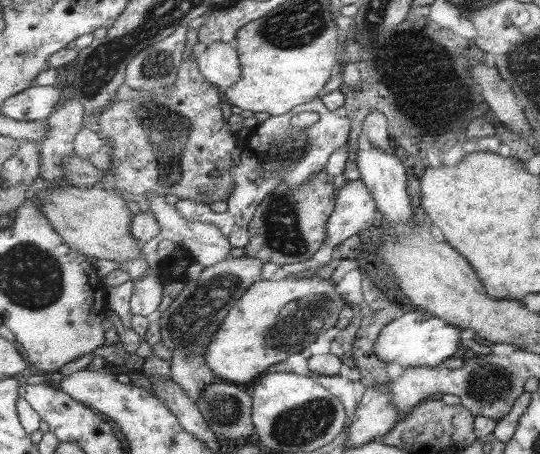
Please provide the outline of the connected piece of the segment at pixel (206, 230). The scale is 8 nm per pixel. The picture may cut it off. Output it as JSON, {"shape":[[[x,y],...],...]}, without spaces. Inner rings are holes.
{"shape":[[[148,193],[145,197],[150,200],[150,213],[156,217],[161,226],[161,238],[188,248],[194,257],[195,264],[202,265],[205,268],[214,267],[218,263],[230,259],[230,255],[237,254],[237,250],[233,248],[228,237],[218,227],[210,223],[188,221],[175,205],[166,203],[164,195]]]}

